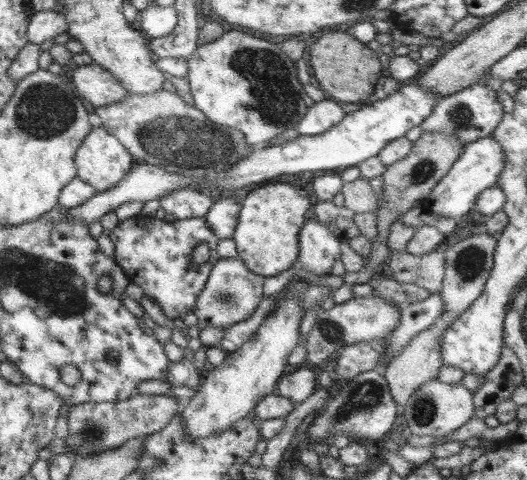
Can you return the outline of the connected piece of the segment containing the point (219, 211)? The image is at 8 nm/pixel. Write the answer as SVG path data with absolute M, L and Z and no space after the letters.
M214 201L209 211L204 215L207 227L215 233L218 239L231 238L239 219L240 206L235 201Z

